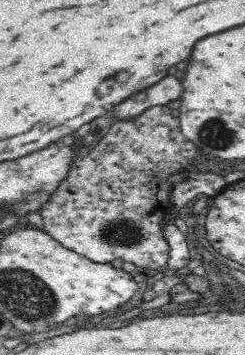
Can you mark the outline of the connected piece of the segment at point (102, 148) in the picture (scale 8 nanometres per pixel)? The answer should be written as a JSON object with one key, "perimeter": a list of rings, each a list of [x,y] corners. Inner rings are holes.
{"perimeter":[[[168,104],[150,107],[133,119],[116,120],[107,129],[105,134],[98,139],[93,149],[87,155],[75,158],[73,164],[70,165],[65,181],[60,181],[55,187],[56,190],[49,196],[49,199],[41,205],[41,211],[38,211],[38,213],[43,219],[43,230],[68,250],[73,250],[75,253],[97,263],[109,263],[114,259],[122,259],[123,263],[128,261],[143,269],[154,270],[164,267],[169,257],[169,246],[167,240],[164,238],[162,227],[164,226],[164,215],[168,214],[172,208],[170,191],[172,190],[173,184],[169,181],[168,177],[169,175],[186,171],[185,167],[192,164],[197,157],[197,149],[198,147],[192,141],[189,141],[180,130],[179,111],[171,109]]]}

